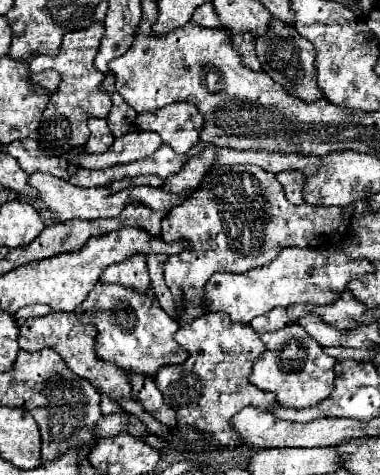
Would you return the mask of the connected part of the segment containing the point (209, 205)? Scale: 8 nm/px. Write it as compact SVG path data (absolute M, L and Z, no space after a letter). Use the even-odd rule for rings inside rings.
M214 166L210 174L202 180L198 190L186 198L186 202L174 206L162 220L162 234L160 238L164 242L176 242L176 240L188 240L192 246L188 246L182 254L170 256L170 260L164 264L164 278L166 284L176 300L176 322L184 326L186 322L192 322L198 318L206 308L202 306L202 292L206 282L216 272L246 272L250 268L262 266L282 248L306 248L306 246L324 246L332 240L334 232L338 230L342 222L342 208L336 206L310 206L302 204L296 206L286 200L282 184L276 180L272 172L266 172L258 166Z

